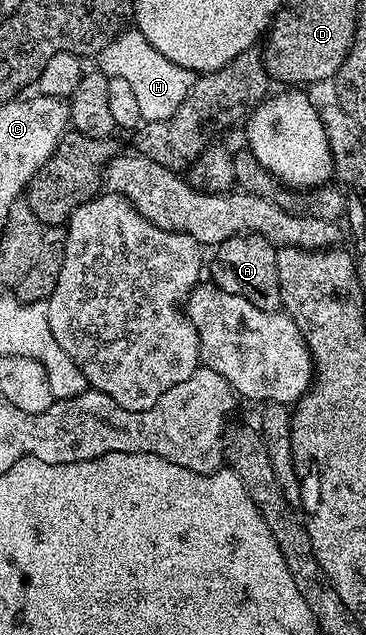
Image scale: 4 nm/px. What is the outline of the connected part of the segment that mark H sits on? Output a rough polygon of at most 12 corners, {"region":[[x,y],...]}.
{"region":[[137,30],[97,57],[129,83],[142,120],[176,114],[195,73],[164,58]]}

